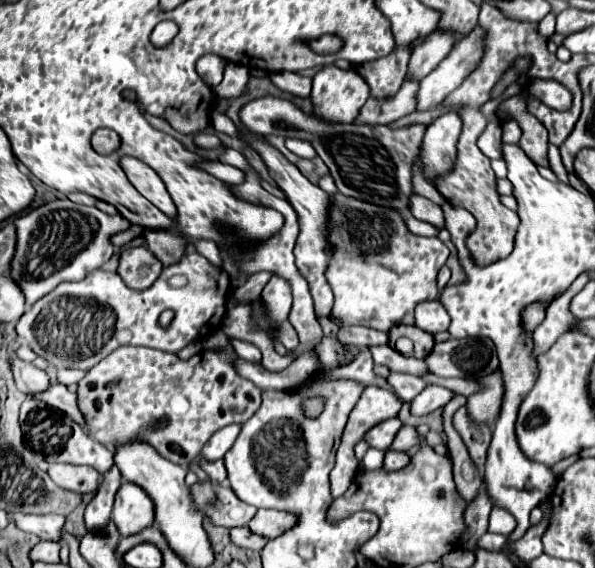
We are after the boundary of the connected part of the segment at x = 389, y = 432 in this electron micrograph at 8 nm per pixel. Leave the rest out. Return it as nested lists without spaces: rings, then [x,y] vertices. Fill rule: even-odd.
[[[389,419],[389,421],[381,421],[381,425],[375,425],[373,429],[369,429],[369,433],[365,433],[365,441],[369,443],[369,447],[375,447],[375,449],[381,449],[381,451],[387,451],[387,447],[391,445],[397,429],[401,427],[401,419]]]

